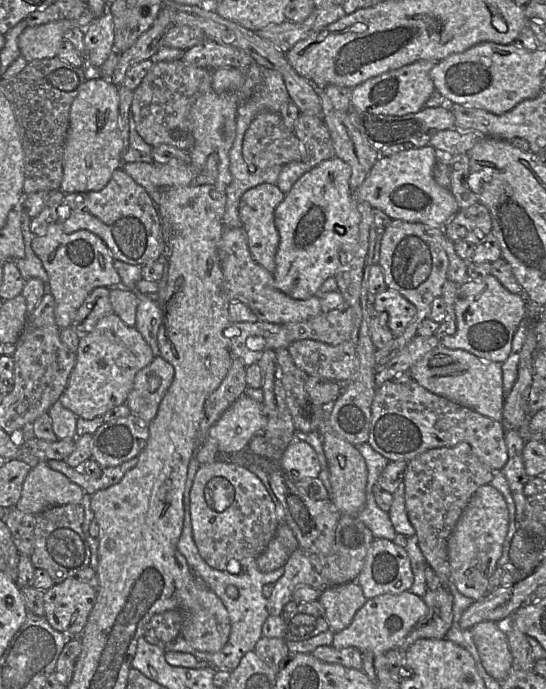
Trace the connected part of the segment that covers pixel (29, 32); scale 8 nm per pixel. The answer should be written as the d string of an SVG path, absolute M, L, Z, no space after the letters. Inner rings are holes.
M88 12L77 19L61 18L57 21L27 27L18 38L21 55L31 62L57 56L59 48L65 39L65 33L74 27L85 29L94 17Z

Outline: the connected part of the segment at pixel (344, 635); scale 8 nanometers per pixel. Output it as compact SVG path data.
M409 590L400 594L382 594L367 599L356 612L351 624L334 634L332 646L337 649L355 647L361 652L386 653L391 649L400 648L401 643L426 613L427 605L423 598Z

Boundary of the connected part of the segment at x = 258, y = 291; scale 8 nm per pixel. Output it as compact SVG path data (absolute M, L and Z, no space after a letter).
M241 227L223 228L218 244L218 253L223 272L223 291L230 302L242 302L256 315L259 321L287 324L312 319L323 313L320 294L306 300L296 300L274 286L271 273L252 257L246 231Z

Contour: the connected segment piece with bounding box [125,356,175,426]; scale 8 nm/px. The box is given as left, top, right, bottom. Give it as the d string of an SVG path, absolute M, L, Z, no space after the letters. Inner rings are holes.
M157 356L135 375L125 404L131 414L143 424L148 426L157 415L174 374L174 367L161 356Z

